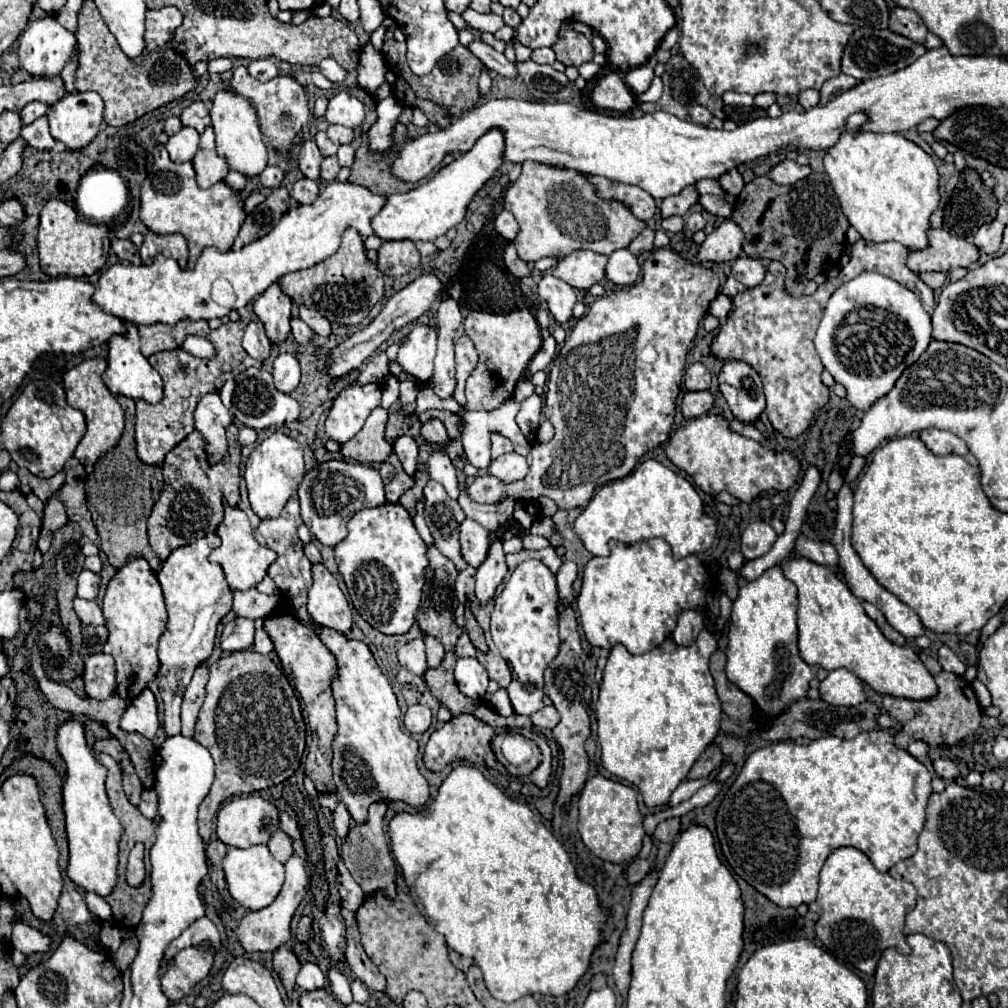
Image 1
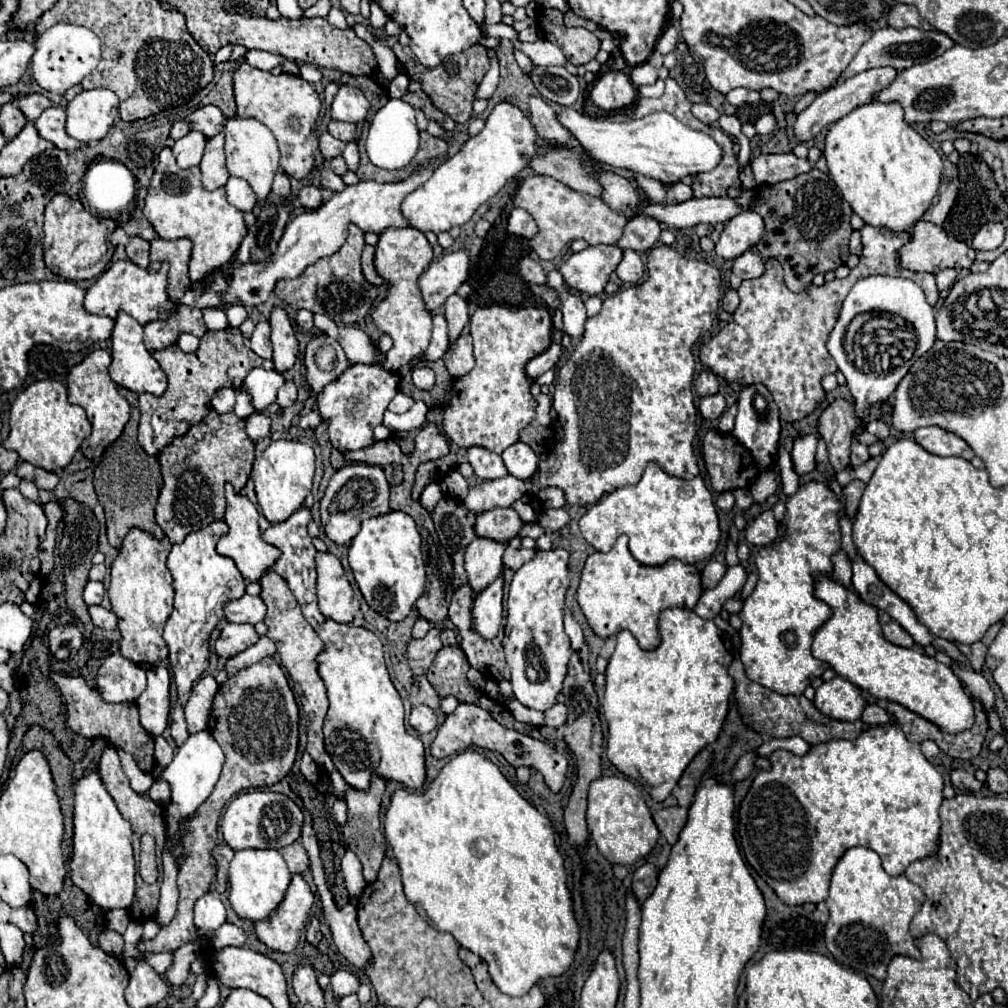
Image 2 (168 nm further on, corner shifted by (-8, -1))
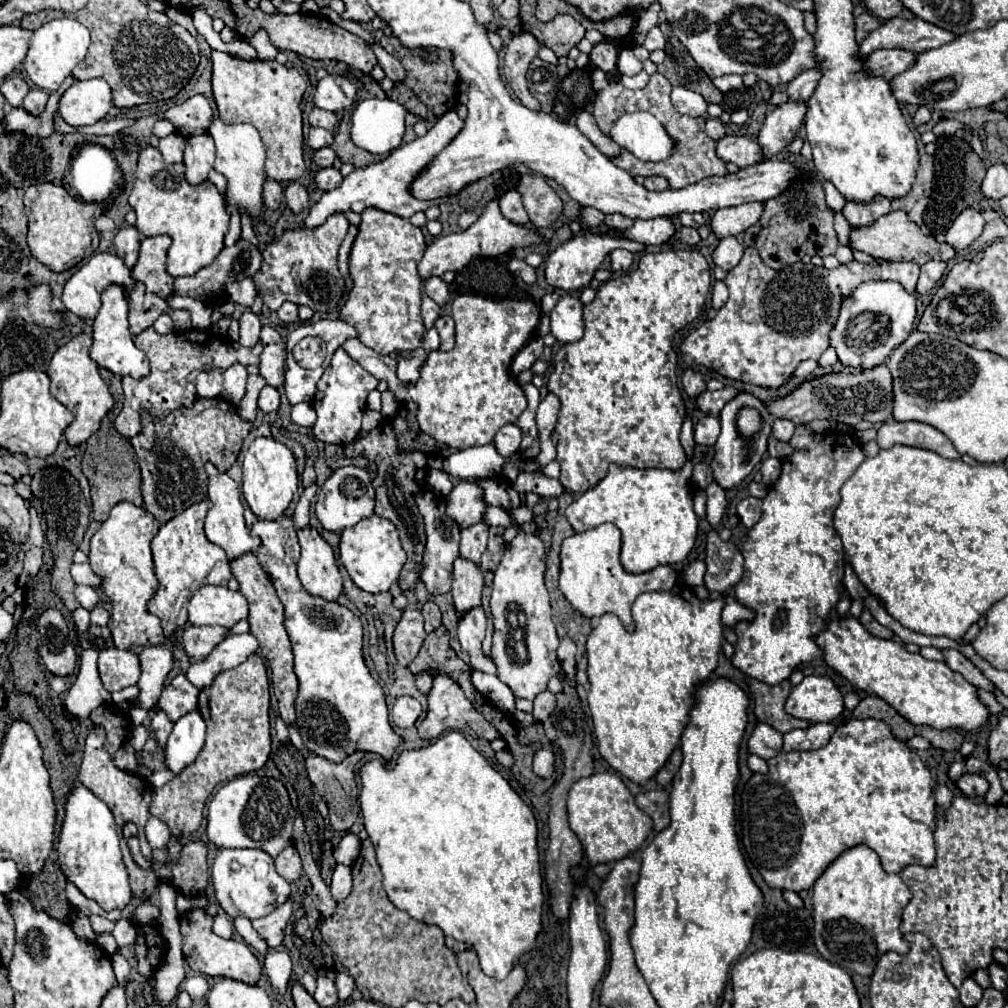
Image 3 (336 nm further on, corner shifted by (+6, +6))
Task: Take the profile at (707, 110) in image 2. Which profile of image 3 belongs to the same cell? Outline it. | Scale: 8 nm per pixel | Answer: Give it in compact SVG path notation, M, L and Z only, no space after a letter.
M673 88L671 92L671 102L677 112L687 114L687 116L705 116L707 114L707 102L703 100L701 94L691 92L687 88Z

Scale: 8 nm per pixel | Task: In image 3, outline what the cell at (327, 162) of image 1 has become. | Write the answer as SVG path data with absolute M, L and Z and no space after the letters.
M321 148L321 150L317 150L317 152L313 154L313 162L315 162L317 166L321 166L321 168L333 166L335 158L337 158L337 154L335 154L333 148Z

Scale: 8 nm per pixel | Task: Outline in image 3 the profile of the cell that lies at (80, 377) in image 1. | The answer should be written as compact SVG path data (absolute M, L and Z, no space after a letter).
M77 336L69 340L65 346L61 346L53 354L49 370L47 370L51 378L51 394L61 404L65 404L75 416L75 420L65 430L67 442L71 446L79 446L81 442L89 440L89 436L93 436L99 430L101 420L113 406L113 396L107 384L103 382L103 378L99 376L99 366L89 358L89 348L91 348L91 340L87 336Z

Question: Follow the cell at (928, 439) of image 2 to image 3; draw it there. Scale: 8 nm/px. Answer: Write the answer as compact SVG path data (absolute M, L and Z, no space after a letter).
M895 420L883 422L883 426L877 430L877 444L881 448L905 444L905 446L933 450L945 458L953 458L953 460L961 458L961 454L955 450L951 440L943 432L921 422L895 422Z

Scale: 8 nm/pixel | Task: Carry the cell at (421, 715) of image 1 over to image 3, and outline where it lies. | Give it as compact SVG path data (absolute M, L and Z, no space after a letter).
M401 696L401 698L395 700L391 716L393 716L393 722L399 728L409 728L421 716L421 704L415 698L411 698L411 696Z

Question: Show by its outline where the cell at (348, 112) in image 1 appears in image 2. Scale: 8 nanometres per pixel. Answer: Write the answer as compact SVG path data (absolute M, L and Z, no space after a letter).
M341 85L331 103L331 117L347 123L361 123L369 111L369 101L359 87Z

